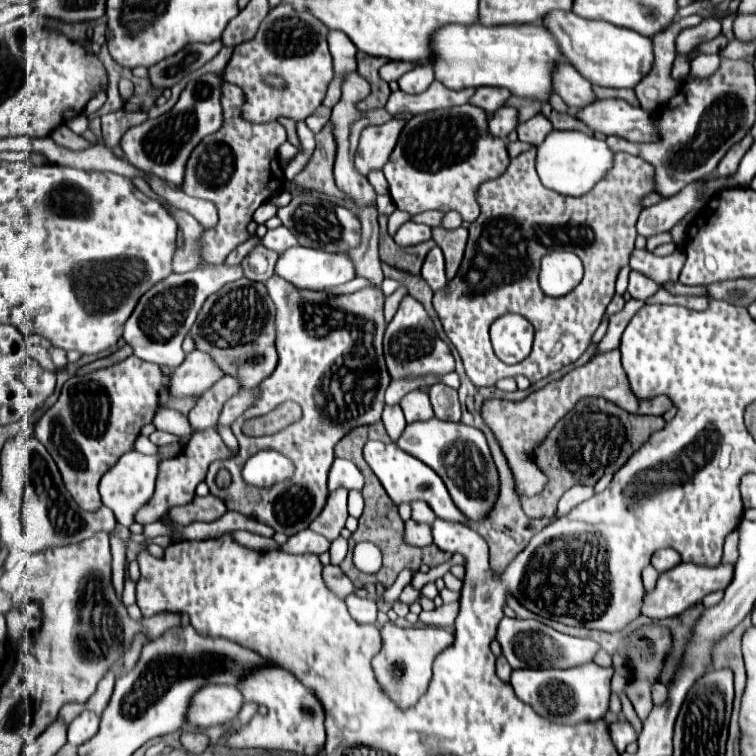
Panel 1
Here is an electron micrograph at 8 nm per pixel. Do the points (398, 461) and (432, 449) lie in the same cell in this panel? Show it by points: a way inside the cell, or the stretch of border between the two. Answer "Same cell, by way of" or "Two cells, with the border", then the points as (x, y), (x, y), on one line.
Two cells, with the border (396, 443), (404, 452), (421, 460), (440, 476), (445, 487), (448, 489), (449, 495), (452, 497), (453, 503), (456, 504), (468, 521)

